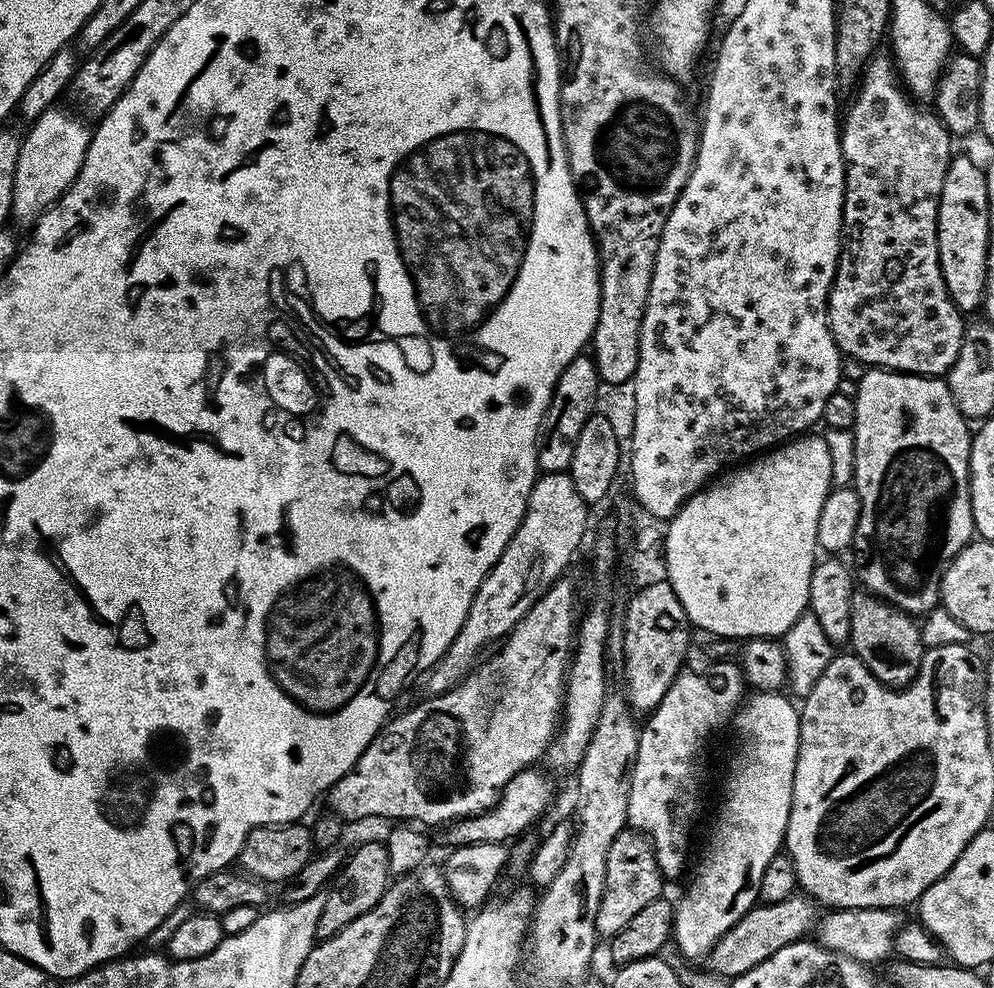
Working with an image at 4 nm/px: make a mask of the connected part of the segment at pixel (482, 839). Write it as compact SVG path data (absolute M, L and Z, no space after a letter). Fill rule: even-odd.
M533 766L523 768L510 782L506 782L503 792L500 793L500 801L492 808L487 808L477 816L467 816L465 820L453 820L447 825L444 840L448 846L457 846L474 843L498 843L504 844L515 836L520 836L544 811L548 808L548 799L552 796L552 788L548 785L550 779L547 771Z

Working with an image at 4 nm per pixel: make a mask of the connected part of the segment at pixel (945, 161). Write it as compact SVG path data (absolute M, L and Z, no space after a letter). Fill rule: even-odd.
M873 55L865 65L856 97L842 112L844 227L840 261L828 295L828 325L841 353L868 364L864 366L944 378L954 366L958 350L962 350L966 327L965 317L946 290L938 258L938 206L942 182L954 155L954 137L935 111L919 108L905 91L893 57L880 55Z

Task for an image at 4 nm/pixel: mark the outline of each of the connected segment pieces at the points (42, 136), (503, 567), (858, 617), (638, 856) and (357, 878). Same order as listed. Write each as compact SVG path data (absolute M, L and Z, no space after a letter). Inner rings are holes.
M53 106L30 124L18 150L18 170L14 170L14 198L11 219L17 225L35 225L42 213L59 201L64 191L78 178L86 158L92 132L72 112ZM20 223L20 224L19 224Z
M567 471L537 475L530 490L526 514L518 530L514 530L514 538L510 538L506 550L502 550L498 562L494 562L480 584L480 589L474 594L474 602L470 602L462 630L458 630L454 642L450 642L440 661L426 673L427 691L431 695L443 696L455 687L477 663L476 655L487 644L495 645L503 641L512 627L531 610L534 602L538 602L538 598L542 598L542 594L546 594L546 590L550 590L567 573L564 571L567 570L572 555L579 550L580 543L584 540L584 531L588 528L588 512L590 506L584 501L582 494L578 494Z
M867 590L853 591L848 635L851 651L887 688L907 688L920 669L926 647L921 625L912 620L915 619L909 613L887 604Z
M625 830L614 838L610 854L606 858L606 880L602 890L602 900L596 915L596 931L601 937L611 938L650 902L661 899L660 892L666 884L666 877L660 873L652 841L635 830Z
M368 840L365 844L358 845L353 850L352 856L350 852L345 859L324 896L322 914L318 914L317 941L328 940L334 934L338 934L338 930L350 926L350 922L354 922L354 918L362 918L362 914L374 910L374 906L378 906L382 894L386 894L392 879L393 874L390 870L386 844L380 840Z

